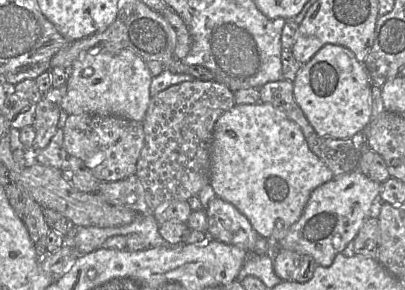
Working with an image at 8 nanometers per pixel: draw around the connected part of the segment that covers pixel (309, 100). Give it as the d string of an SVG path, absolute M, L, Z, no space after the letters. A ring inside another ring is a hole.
M324 45L303 65L294 80L294 98L316 133L324 138L350 139L363 133L371 122L371 81L362 63L347 48ZM342 52L350 58L349 70L341 69L336 56Z

